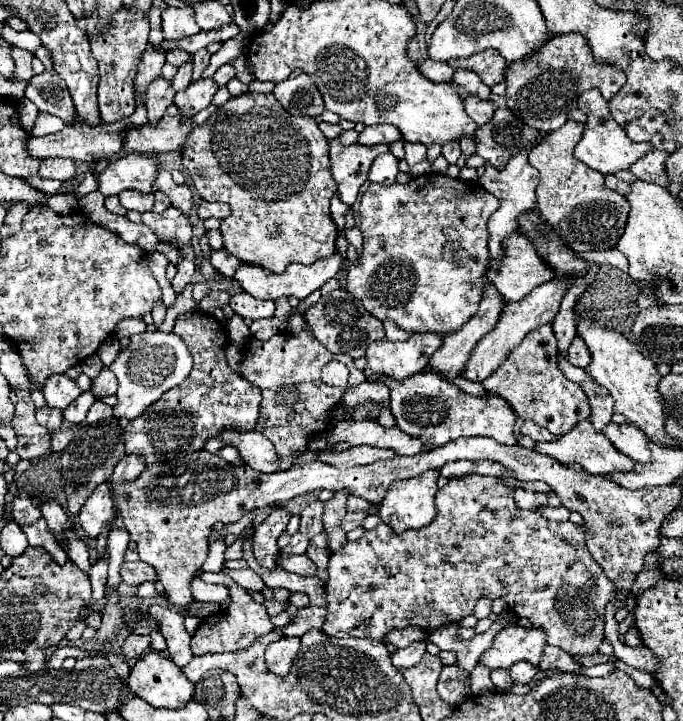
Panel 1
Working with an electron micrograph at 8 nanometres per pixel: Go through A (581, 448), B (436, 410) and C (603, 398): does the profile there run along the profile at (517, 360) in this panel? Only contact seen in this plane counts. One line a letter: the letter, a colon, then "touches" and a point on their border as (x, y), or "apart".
A: touches (570, 430)
B: touches (500, 397)
C: touches (576, 383)

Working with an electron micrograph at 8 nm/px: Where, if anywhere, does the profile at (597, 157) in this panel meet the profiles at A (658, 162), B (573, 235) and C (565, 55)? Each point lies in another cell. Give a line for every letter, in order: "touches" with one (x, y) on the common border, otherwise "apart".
A: touches (639, 157)
B: touches (583, 161)
C: touches (591, 89)

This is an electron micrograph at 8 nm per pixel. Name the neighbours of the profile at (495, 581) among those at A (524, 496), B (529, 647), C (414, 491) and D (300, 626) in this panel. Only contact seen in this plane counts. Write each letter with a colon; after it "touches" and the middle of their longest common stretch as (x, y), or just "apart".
A: touches (517, 504)
B: touches (543, 632)
C: touches (415, 528)
D: touches (324, 618)

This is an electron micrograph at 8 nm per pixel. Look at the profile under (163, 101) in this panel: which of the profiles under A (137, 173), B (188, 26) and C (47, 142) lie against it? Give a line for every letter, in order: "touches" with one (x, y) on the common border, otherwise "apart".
A: apart
B: apart
C: touches (146, 111)

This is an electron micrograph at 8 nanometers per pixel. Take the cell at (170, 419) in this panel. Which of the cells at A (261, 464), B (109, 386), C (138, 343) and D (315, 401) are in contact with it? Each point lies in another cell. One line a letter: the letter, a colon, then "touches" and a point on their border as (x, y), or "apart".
A: touches (235, 429)
B: apart
C: touches (179, 383)
D: touches (260, 395)

